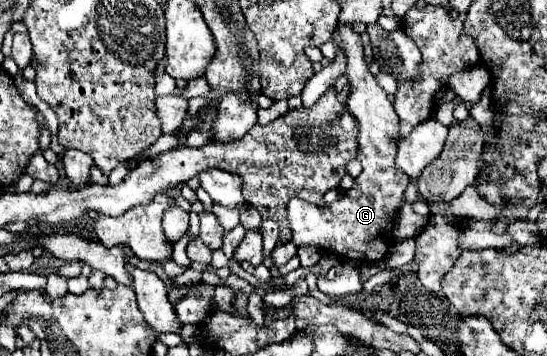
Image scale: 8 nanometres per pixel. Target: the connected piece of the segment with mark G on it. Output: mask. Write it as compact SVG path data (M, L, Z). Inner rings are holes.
M338 25L334 31L334 41L340 43L348 57L346 77L352 85L352 93L346 101L348 111L358 119L358 161L362 163L362 173L354 179L354 187L348 189L332 205L310 205L292 197L286 205L288 225L292 231L292 243L296 247L312 245L328 255L336 255L346 261L382 261L392 245L392 229L400 207L404 205L404 191L410 177L404 175L394 165L396 145L398 145L398 115L386 91L376 83L370 73L364 55L360 35L352 31L350 25Z

